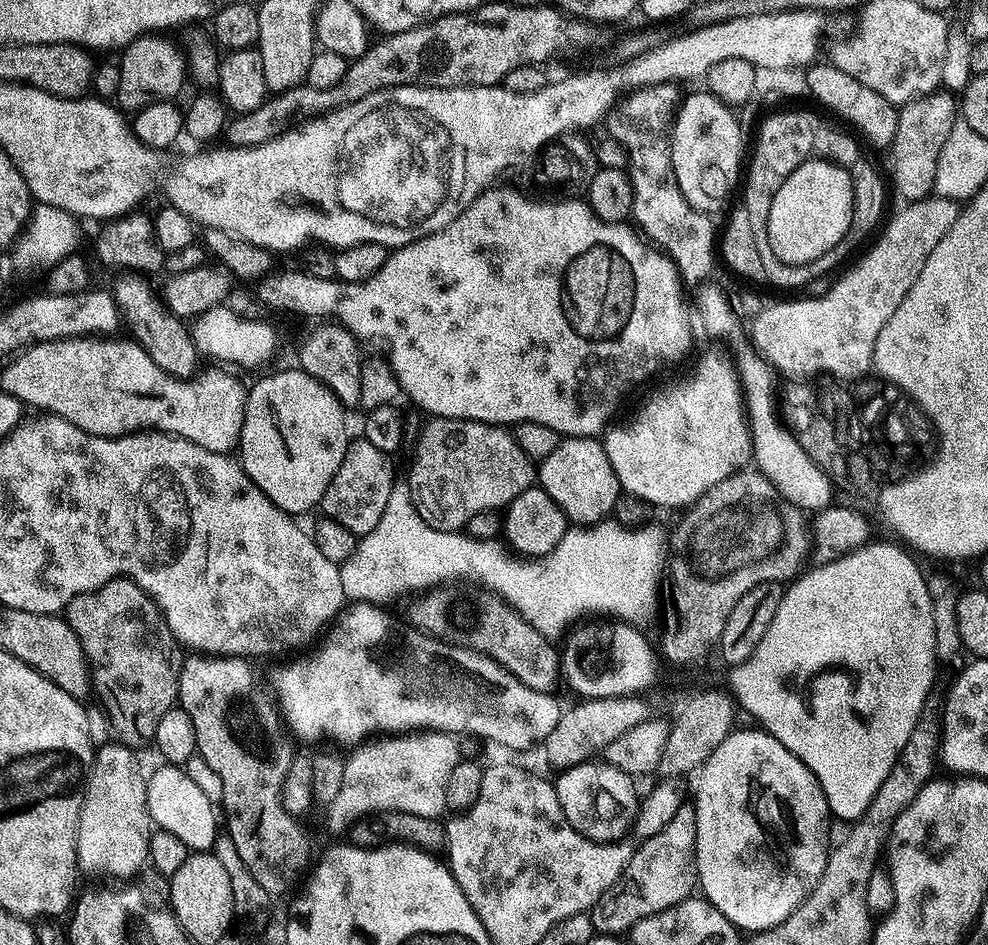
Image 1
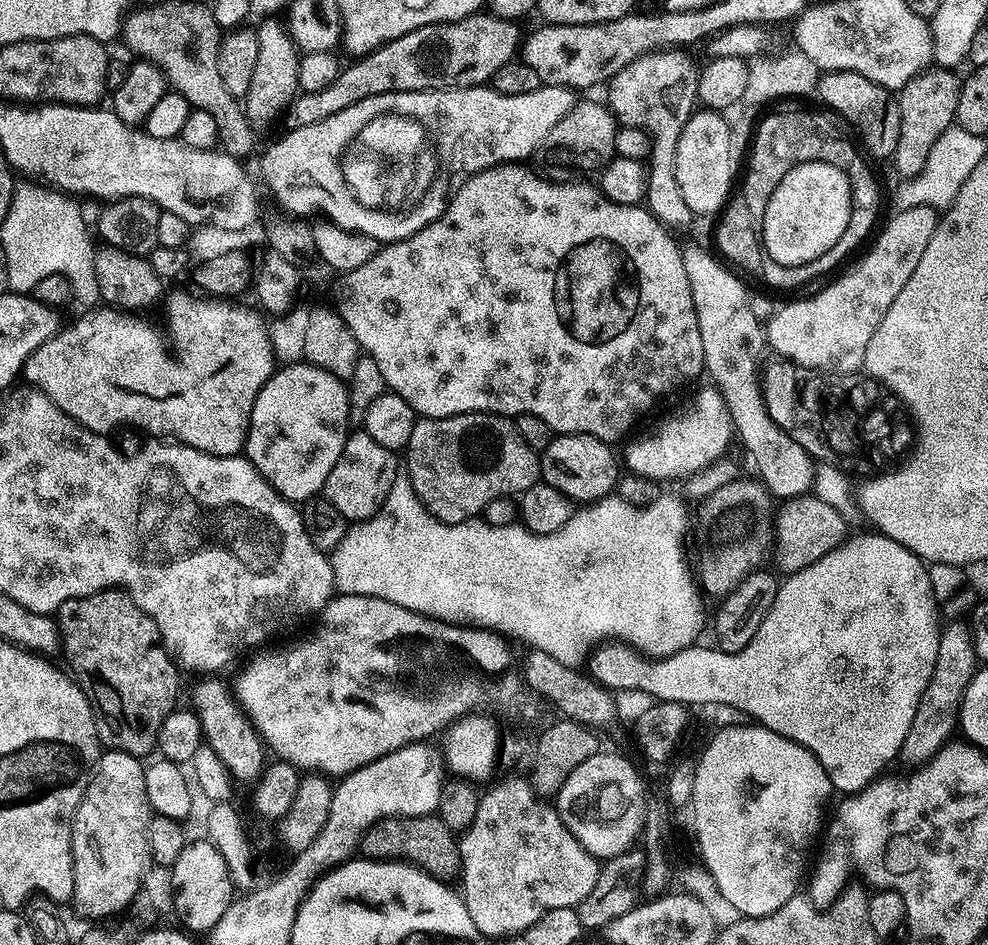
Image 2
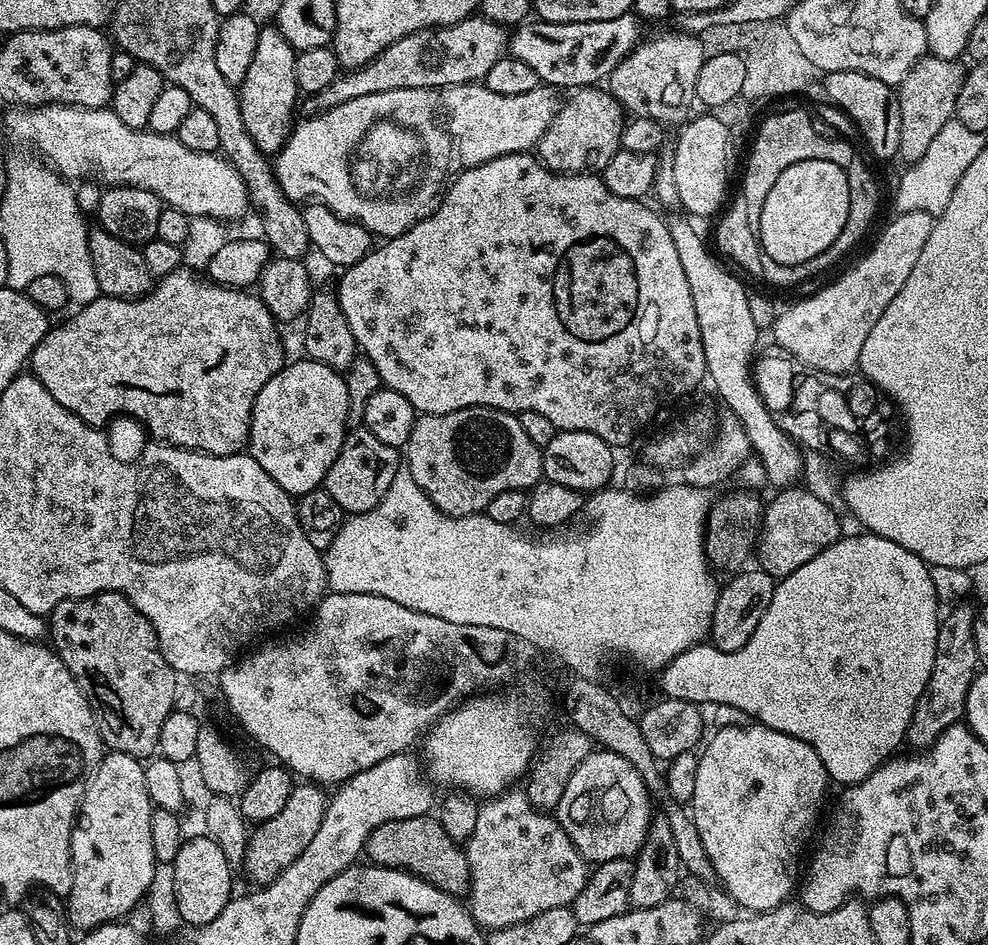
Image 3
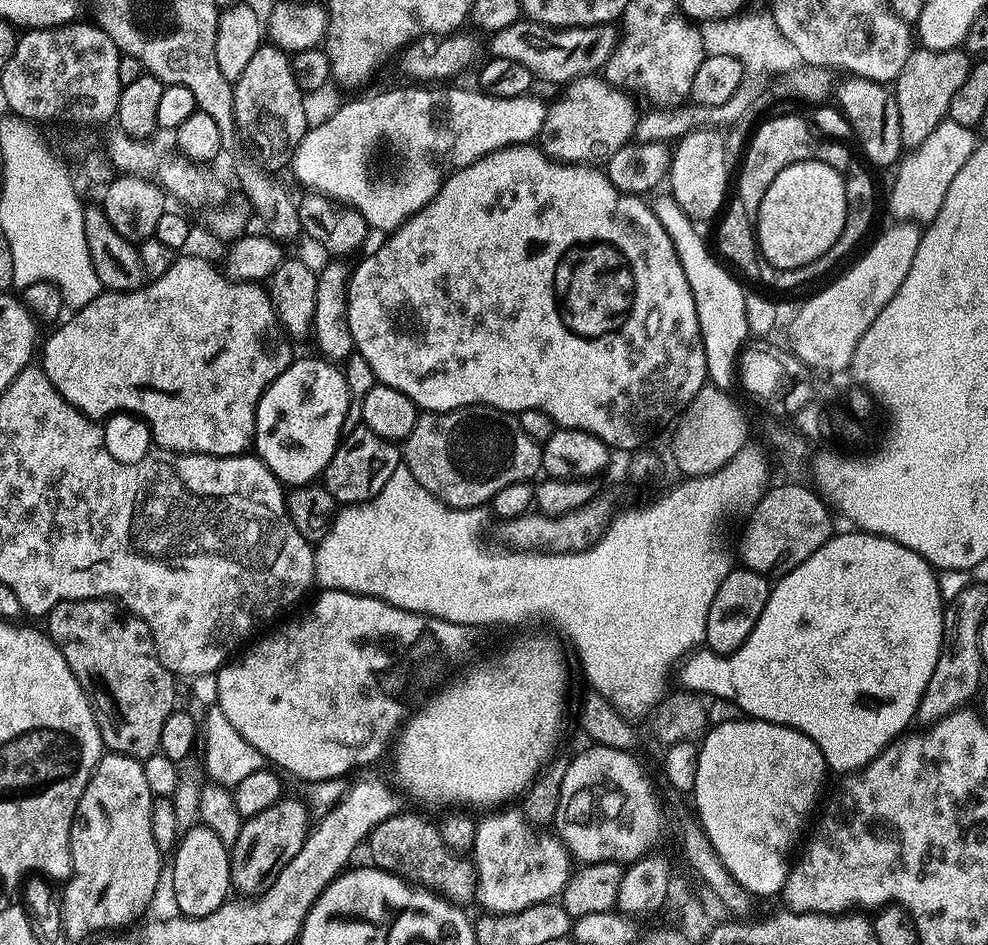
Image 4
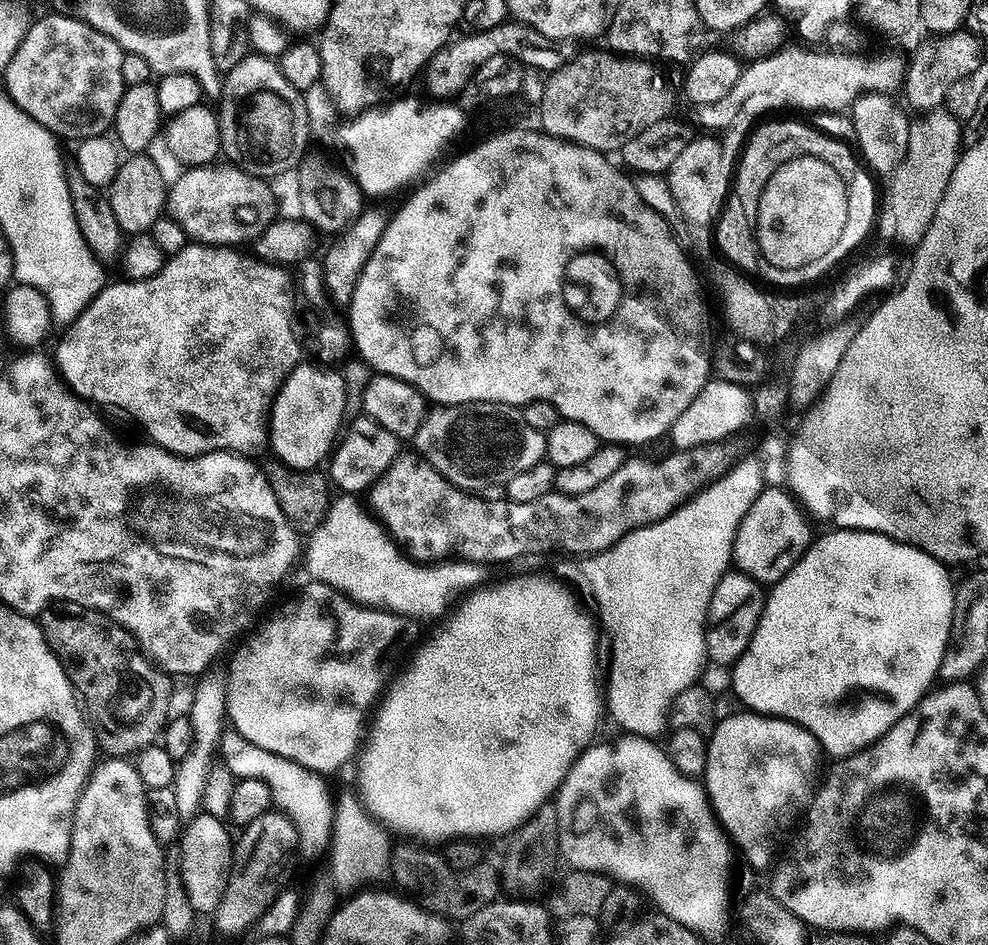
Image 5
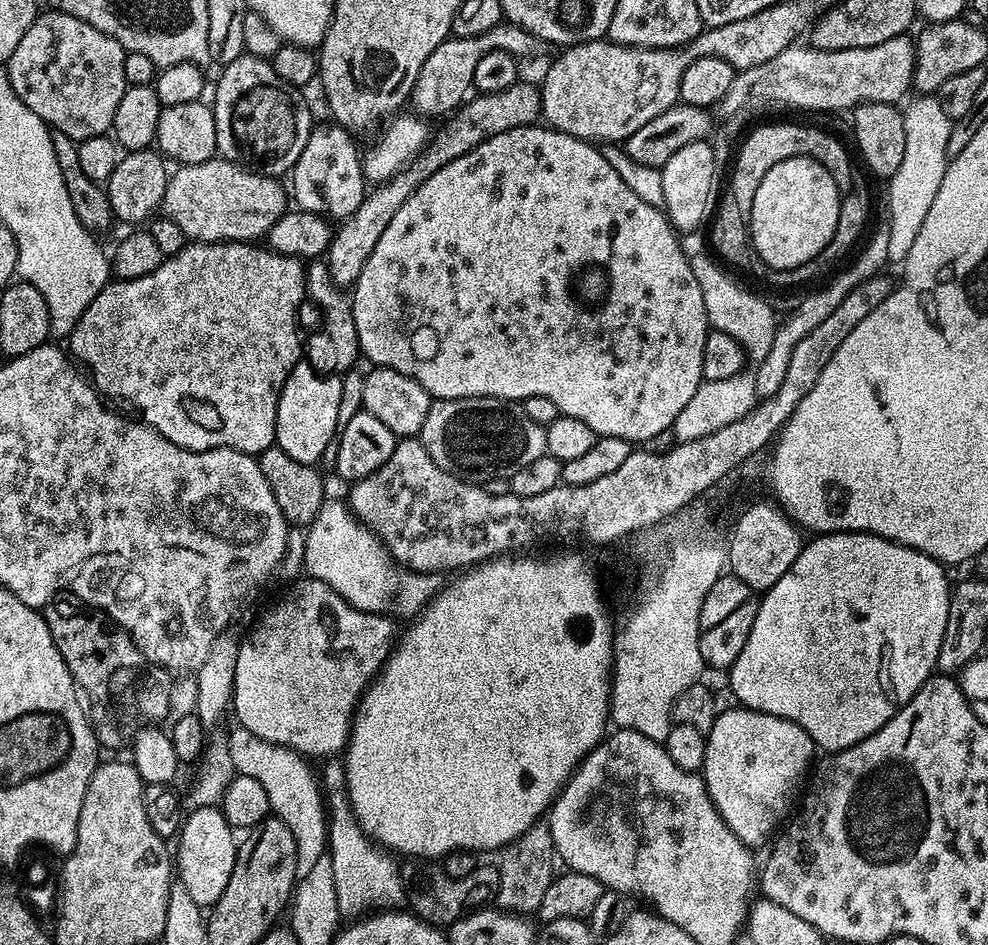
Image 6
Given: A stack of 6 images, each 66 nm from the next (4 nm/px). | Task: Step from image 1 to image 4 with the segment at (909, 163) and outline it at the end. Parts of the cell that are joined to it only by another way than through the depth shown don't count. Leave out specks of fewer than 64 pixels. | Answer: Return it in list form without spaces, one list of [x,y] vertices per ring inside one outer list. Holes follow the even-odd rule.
[[[917,47],[909,54],[906,58],[906,66],[902,66],[894,81],[898,126],[902,130],[905,149],[911,150],[926,142],[931,132],[946,119],[950,98],[954,98],[958,86],[966,82],[969,67],[969,53],[960,48],[930,50]]]

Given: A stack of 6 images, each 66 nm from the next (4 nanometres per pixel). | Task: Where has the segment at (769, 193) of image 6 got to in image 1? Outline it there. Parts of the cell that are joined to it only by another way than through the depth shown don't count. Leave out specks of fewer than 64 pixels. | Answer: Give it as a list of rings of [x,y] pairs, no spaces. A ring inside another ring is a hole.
[[[808,160],[798,166],[786,182],[774,195],[768,214],[768,236],[774,254],[787,264],[804,264],[814,262],[816,258],[826,254],[848,233],[851,226],[852,214],[852,178],[847,168],[841,168],[826,160]]]

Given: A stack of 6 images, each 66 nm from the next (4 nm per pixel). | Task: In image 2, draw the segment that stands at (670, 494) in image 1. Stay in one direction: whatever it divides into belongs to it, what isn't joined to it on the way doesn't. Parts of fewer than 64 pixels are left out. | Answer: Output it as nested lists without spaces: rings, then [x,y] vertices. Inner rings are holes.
[[[704,388],[692,400],[692,405],[685,412],[664,420],[657,426],[656,432],[636,440],[622,456],[623,463],[628,463],[627,471],[634,476],[642,476],[648,480],[665,482],[678,480],[684,482],[710,468],[725,455],[728,443],[734,440],[732,418],[728,406],[719,388]],[[724,452],[724,453],[723,453]],[[625,460],[625,461],[624,461]]]

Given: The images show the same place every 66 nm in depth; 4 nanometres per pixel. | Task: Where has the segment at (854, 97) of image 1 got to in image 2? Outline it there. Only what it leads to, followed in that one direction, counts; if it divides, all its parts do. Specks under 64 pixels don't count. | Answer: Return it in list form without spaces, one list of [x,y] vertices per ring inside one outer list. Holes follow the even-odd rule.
[[[824,72],[816,83],[816,92],[842,119],[856,127],[864,144],[876,156],[890,158],[898,146],[900,101],[889,89],[853,72]]]

